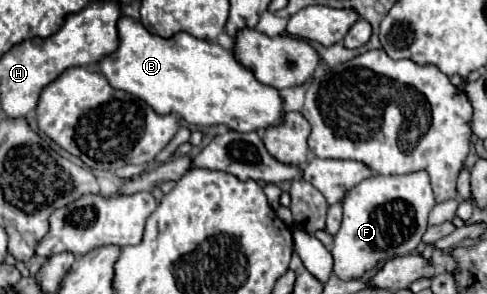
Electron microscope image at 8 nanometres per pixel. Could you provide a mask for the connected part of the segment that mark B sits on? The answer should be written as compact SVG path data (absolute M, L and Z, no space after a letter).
M119 17L117 33L119 47L115 53L103 57L97 63L99 73L103 73L111 87L139 97L149 107L153 107L155 113L181 115L191 125L227 125L233 131L257 131L271 125L279 125L283 121L283 101L277 89L259 83L249 69L237 63L231 51L215 43L195 39L189 33L175 33L169 39L153 35L141 25L141 21L135 21L133 17Z

